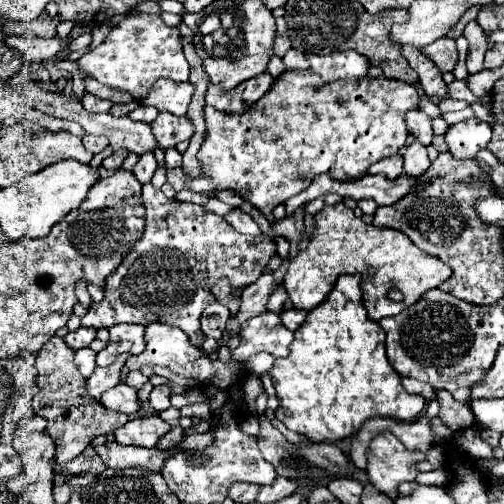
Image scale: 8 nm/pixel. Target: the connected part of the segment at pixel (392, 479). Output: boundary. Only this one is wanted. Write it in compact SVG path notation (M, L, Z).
M391 432L377 434L367 452L367 476L369 482L389 498L399 496L399 484L417 478L417 464L427 456L407 450L399 438Z

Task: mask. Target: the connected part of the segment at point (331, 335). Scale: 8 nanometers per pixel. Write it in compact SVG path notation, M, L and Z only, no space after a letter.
M341 274L321 306L307 314L303 326L295 332L291 352L287 358L275 360L269 370L275 380L275 390L279 398L279 408L275 412L289 430L307 436L313 442L339 442L353 436L367 420L383 416L401 422L415 420L425 410L425 398L409 394L401 388L401 376L393 370L385 356L385 332L377 322L367 318L367 312L361 302L357 274Z

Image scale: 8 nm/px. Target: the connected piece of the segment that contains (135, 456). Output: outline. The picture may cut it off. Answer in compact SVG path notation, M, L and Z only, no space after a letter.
M117 442L103 444L95 448L101 460L115 470L125 470L125 468L149 468L159 472L161 464L165 464L163 452L157 448L137 448L137 446L121 446Z

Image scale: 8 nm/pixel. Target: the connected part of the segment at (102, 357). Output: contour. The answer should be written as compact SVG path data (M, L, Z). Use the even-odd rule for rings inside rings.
M107 342L107 346L97 354L97 366L109 366L121 352L121 342Z

